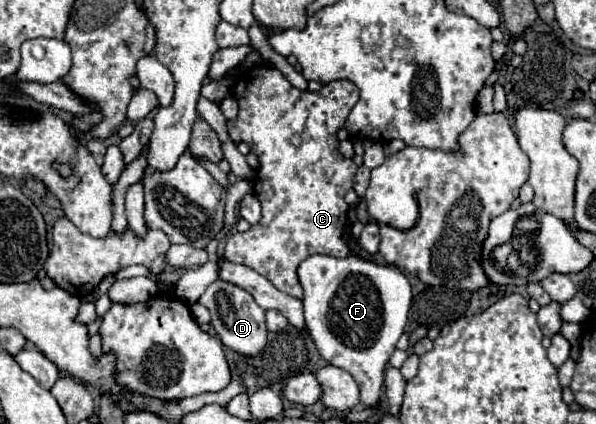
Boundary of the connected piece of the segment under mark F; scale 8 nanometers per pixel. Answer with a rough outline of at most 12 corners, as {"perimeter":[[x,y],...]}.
{"perimeter":[[314,254],[306,328],[374,406],[408,320],[396,266]]}

